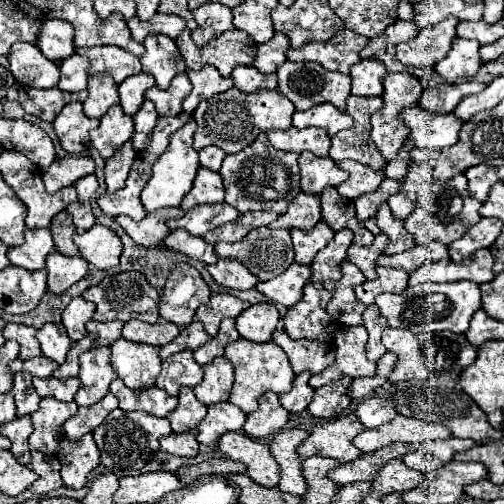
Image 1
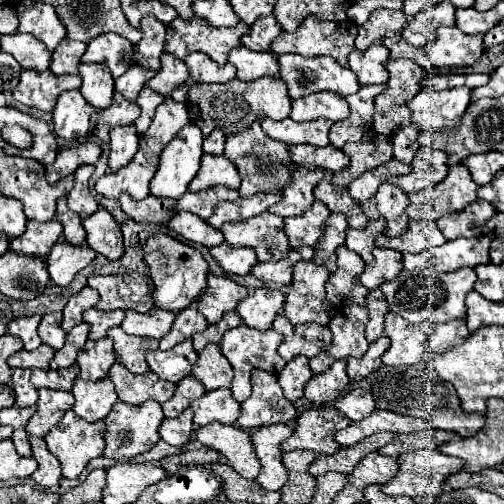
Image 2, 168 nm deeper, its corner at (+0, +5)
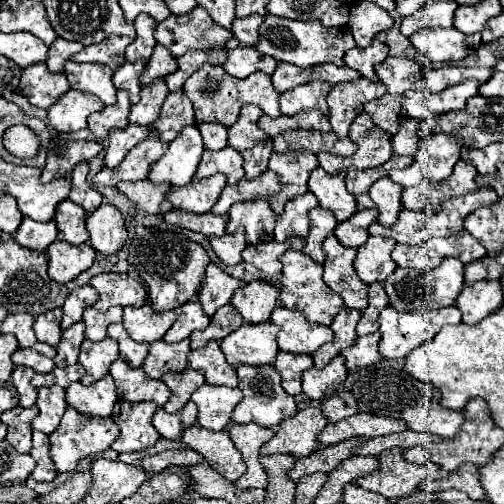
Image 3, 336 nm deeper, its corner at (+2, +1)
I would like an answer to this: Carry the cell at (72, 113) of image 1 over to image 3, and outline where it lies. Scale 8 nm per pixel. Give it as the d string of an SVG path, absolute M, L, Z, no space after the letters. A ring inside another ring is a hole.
M70 89L48 109L48 121L56 131L80 131L86 127L88 115L100 111L104 103L88 93Z

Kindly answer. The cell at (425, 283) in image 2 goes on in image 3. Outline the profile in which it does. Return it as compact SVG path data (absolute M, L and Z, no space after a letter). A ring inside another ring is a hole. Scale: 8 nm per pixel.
M446 257L440 267L432 271L418 271L418 269L402 269L396 271L384 281L384 289L388 293L390 305L400 311L414 311L414 309L440 309L450 307L456 303L460 289L464 287L464 265L456 261L456 257Z

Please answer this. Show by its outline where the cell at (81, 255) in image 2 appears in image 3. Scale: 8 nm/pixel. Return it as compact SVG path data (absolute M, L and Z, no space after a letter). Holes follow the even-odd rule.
M54 241L48 247L50 263L48 275L56 283L68 283L86 271L96 257L96 251L90 245L68 245L68 241Z

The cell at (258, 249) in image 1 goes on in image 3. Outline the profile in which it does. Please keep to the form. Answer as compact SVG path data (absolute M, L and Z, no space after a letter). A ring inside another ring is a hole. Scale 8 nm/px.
M254 197L244 203L232 205L230 221L226 225L228 233L234 233L238 227L244 227L246 231L246 241L248 243L258 243L258 241L270 241L272 231L276 225L276 215L268 205L268 199L264 197Z

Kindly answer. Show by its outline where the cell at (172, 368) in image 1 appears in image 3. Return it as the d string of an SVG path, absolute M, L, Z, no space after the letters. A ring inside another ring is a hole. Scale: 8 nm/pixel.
M190 339L180 343L166 343L154 341L150 343L148 357L144 359L144 373L152 379L162 379L162 375L170 371L184 371L188 367L188 353L190 353Z

